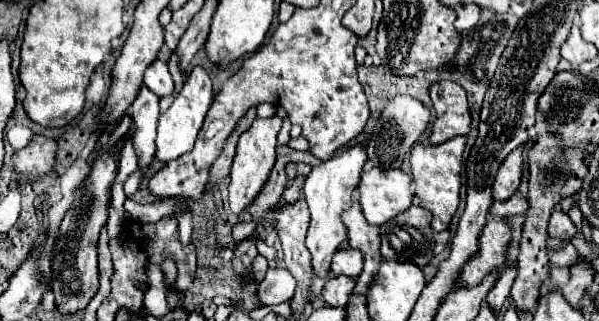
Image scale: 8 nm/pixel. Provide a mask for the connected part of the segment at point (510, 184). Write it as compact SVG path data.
M514 149L498 169L496 181L492 185L494 199L504 201L504 199L508 199L516 193L516 189L520 185L520 179L522 179L522 169L524 169L522 149Z

